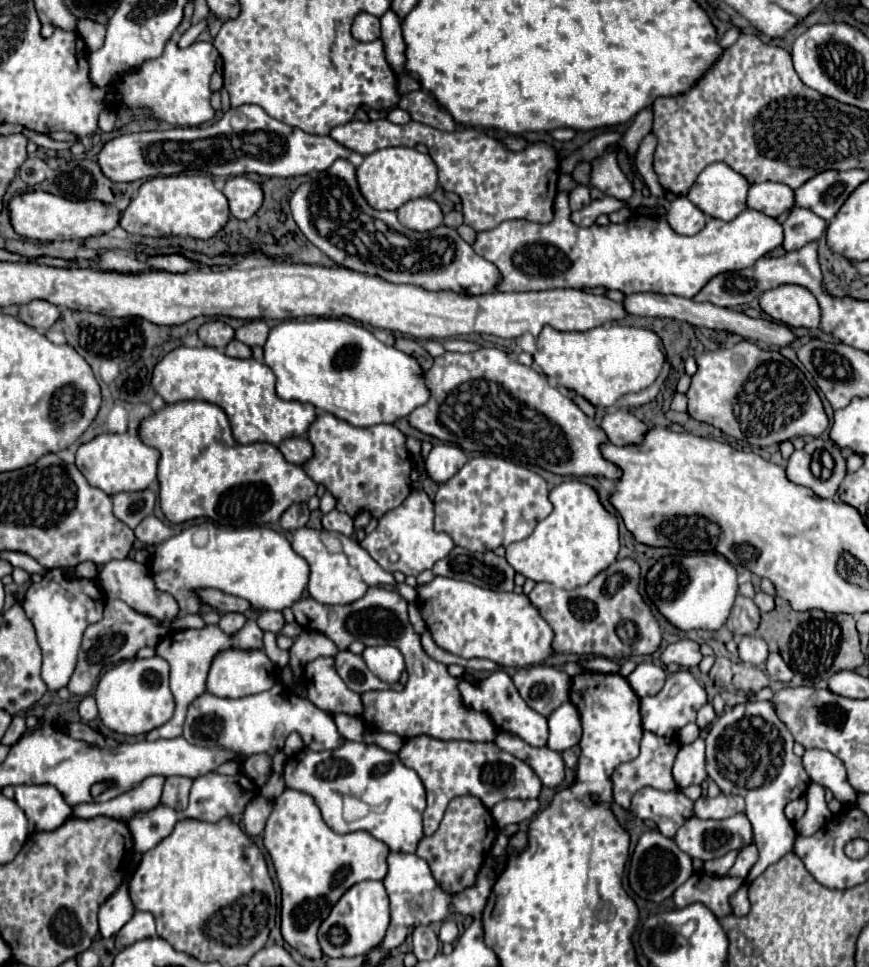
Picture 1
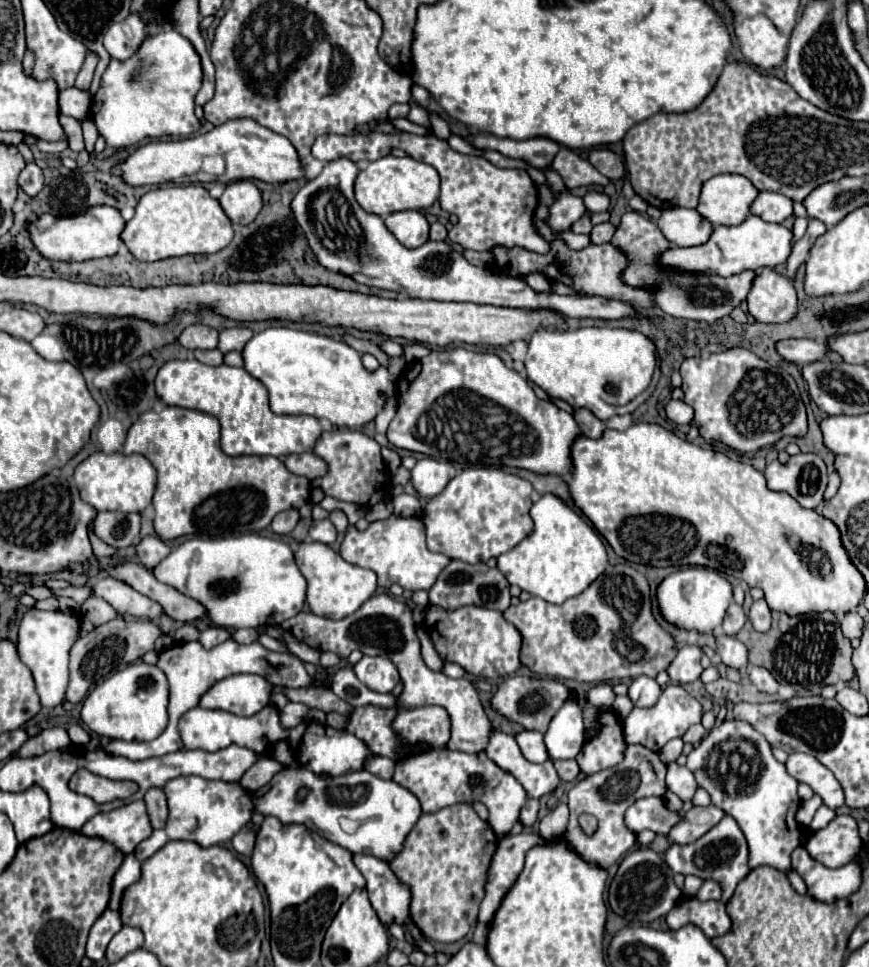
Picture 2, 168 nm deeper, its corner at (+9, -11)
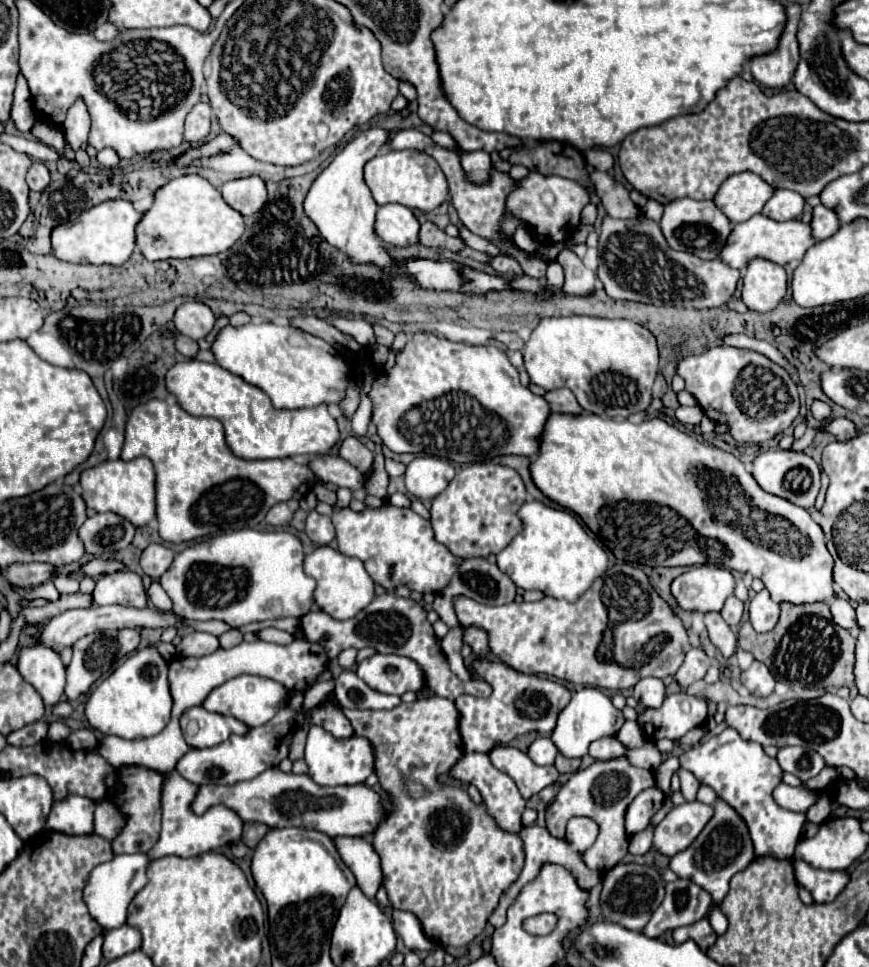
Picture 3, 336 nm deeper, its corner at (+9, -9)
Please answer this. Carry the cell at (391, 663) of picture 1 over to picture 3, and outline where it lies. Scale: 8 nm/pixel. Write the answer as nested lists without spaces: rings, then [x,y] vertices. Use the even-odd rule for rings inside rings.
[[[377,653],[357,665],[357,675],[375,691],[403,695],[405,691],[421,691],[425,673],[419,663],[401,655]]]

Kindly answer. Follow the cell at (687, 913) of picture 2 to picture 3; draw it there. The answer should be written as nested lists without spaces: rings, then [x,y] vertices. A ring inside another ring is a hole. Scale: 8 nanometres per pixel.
[[[705,917],[701,921],[697,921],[697,925],[687,925],[687,927],[675,929],[673,931],[673,939],[677,943],[685,943],[685,941],[691,939],[691,941],[695,941],[699,945],[701,951],[707,951],[715,943],[717,935],[713,933],[713,929],[711,929],[711,925],[709,925],[709,921]]]

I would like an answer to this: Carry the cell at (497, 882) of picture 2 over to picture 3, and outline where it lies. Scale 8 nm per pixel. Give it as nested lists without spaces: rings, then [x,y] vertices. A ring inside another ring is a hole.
[[[573,817],[573,821],[567,823],[567,833],[565,833],[563,839],[553,837],[545,827],[539,827],[539,825],[527,825],[527,827],[523,827],[523,829],[519,831],[519,835],[521,835],[521,839],[525,841],[525,853],[527,853],[525,869],[521,871],[521,877],[519,877],[519,879],[509,887],[509,891],[501,897],[501,903],[499,903],[497,911],[491,915],[489,923],[491,923],[493,927],[503,927],[503,925],[505,925],[505,921],[507,921],[507,909],[515,903],[517,895],[521,893],[521,889],[523,889],[527,883],[531,883],[531,881],[539,875],[541,867],[547,865],[547,863],[555,863],[555,865],[565,867],[565,869],[575,877],[577,885],[579,885],[583,891],[591,891],[591,889],[601,881],[601,877],[603,877],[603,873],[597,873],[597,871],[589,869],[589,867],[583,863],[583,859],[581,859],[583,853],[585,853],[585,851],[593,845],[593,841],[597,839],[597,823],[595,823],[595,821],[589,821],[587,817]]]

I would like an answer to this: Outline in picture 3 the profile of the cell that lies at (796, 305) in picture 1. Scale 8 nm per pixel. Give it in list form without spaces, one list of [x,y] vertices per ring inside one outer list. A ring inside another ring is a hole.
[[[751,259],[743,275],[743,303],[755,311],[769,311],[787,293],[787,273],[767,259]]]

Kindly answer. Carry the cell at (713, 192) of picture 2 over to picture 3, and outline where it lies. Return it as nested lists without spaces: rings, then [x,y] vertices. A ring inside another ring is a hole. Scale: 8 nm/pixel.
[[[745,171],[729,177],[721,185],[715,201],[731,223],[741,223],[761,213],[763,205],[773,193],[775,189],[767,181],[763,181],[755,173]]]

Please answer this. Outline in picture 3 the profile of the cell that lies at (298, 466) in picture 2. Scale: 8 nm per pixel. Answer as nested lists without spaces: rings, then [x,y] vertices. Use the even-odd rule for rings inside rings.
[[[311,455],[309,467],[321,481],[335,483],[337,487],[347,487],[351,491],[365,487],[367,481],[365,473],[337,455]]]

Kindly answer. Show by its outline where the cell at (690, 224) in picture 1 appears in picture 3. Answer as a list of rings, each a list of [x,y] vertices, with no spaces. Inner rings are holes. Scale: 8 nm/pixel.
[[[689,197],[667,203],[659,225],[661,225],[661,231],[667,239],[667,243],[675,251],[685,251],[699,259],[717,259],[733,229],[731,221],[725,217],[725,213],[713,201],[695,201]]]

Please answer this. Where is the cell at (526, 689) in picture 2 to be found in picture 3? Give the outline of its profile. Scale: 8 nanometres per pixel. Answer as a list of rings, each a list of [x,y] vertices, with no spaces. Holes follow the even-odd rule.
[[[477,657],[471,663],[471,671],[477,671],[477,677],[485,679],[493,687],[493,693],[487,699],[477,699],[471,695],[461,695],[455,699],[459,709],[459,731],[467,753],[489,753],[493,747],[507,745],[515,737],[529,731],[549,735],[557,725],[559,713],[571,701],[571,693],[565,685],[537,675],[523,675],[499,661]]]

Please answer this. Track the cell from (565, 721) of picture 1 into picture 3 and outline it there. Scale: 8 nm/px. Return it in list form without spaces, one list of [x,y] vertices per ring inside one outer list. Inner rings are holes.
[[[579,687],[573,693],[571,703],[561,711],[551,739],[565,757],[583,757],[587,755],[589,745],[593,741],[603,737],[615,737],[619,729],[621,729],[621,711],[613,707],[611,699],[595,687]]]

